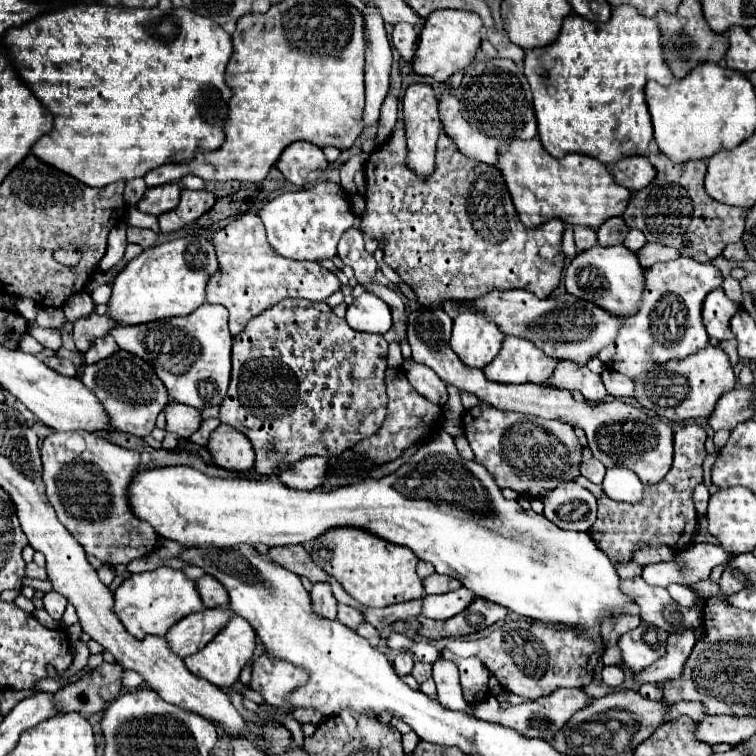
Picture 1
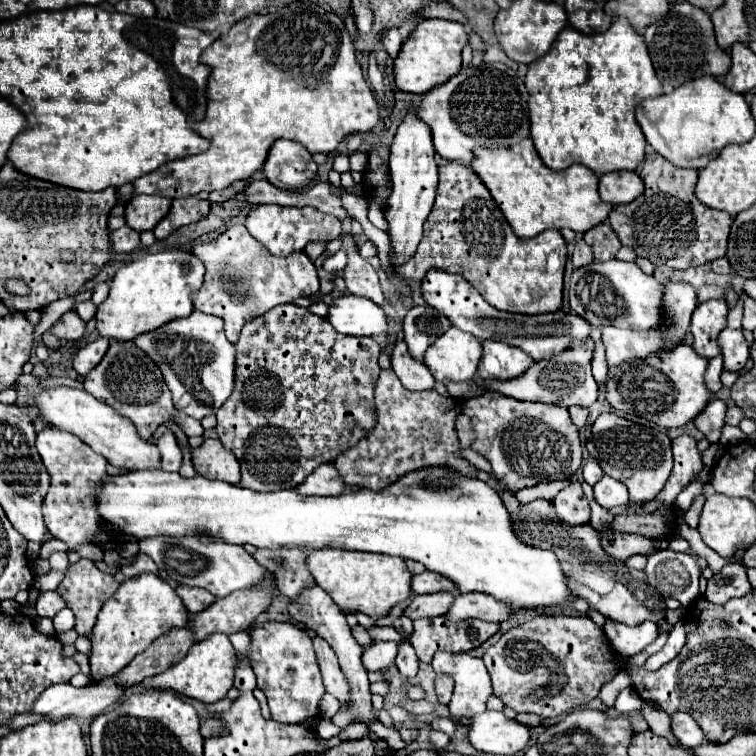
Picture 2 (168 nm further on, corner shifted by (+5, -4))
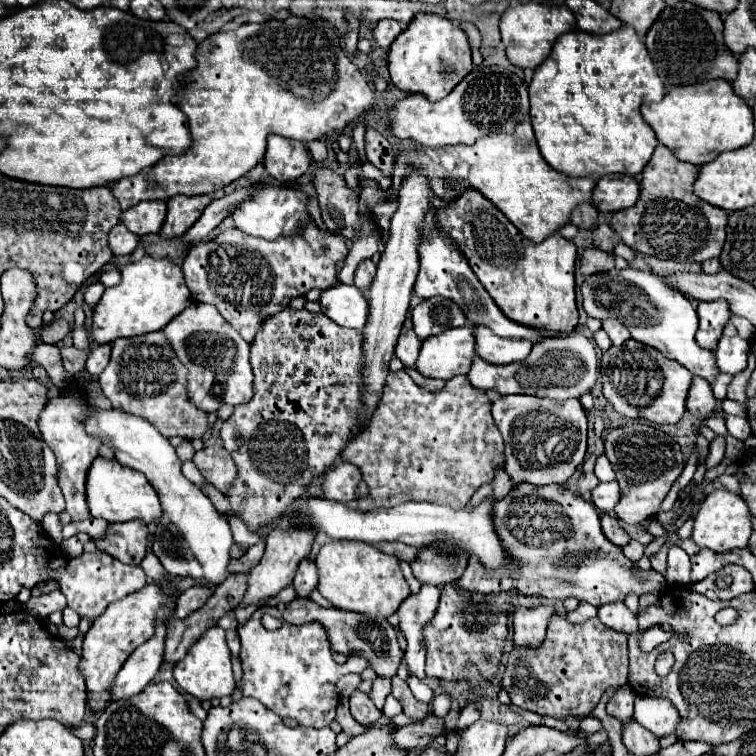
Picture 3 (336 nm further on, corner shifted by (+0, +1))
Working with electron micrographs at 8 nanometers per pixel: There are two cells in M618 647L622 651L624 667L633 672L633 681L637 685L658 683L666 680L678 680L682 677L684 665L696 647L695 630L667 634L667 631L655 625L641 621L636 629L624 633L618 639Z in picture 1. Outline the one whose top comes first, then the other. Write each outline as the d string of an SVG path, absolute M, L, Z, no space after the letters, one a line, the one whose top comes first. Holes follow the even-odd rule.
M641 621L636 629L624 633L618 639L624 667L632 672L642 672L665 655L667 631Z
M695 630L668 634L665 655L658 661L643 669L642 672L633 672L633 681L637 685L658 683L666 680L678 680L682 677L684 665L696 647Z

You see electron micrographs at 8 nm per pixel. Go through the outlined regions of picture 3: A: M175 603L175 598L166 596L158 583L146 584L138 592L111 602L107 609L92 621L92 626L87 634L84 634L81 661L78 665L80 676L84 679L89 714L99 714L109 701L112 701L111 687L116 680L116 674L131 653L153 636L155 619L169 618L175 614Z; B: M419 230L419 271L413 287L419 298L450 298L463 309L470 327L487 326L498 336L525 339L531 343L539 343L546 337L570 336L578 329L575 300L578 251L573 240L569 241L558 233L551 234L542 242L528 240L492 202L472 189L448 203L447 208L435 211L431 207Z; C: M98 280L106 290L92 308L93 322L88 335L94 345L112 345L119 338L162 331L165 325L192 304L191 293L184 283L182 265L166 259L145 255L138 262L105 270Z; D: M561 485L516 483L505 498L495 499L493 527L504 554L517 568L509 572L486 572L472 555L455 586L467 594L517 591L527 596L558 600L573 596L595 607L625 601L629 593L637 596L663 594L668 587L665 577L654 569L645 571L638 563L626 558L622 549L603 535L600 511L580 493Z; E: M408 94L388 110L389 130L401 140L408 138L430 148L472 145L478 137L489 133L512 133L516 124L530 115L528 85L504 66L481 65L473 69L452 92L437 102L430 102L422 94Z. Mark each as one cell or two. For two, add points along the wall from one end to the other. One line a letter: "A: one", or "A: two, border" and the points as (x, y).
A: one
B: two, border (436, 211), (439, 226), (462, 253), (494, 303), (510, 319), (539, 329), (546, 336)
C: two, border (121, 267), (121, 281), (106, 289)
D: one
E: one

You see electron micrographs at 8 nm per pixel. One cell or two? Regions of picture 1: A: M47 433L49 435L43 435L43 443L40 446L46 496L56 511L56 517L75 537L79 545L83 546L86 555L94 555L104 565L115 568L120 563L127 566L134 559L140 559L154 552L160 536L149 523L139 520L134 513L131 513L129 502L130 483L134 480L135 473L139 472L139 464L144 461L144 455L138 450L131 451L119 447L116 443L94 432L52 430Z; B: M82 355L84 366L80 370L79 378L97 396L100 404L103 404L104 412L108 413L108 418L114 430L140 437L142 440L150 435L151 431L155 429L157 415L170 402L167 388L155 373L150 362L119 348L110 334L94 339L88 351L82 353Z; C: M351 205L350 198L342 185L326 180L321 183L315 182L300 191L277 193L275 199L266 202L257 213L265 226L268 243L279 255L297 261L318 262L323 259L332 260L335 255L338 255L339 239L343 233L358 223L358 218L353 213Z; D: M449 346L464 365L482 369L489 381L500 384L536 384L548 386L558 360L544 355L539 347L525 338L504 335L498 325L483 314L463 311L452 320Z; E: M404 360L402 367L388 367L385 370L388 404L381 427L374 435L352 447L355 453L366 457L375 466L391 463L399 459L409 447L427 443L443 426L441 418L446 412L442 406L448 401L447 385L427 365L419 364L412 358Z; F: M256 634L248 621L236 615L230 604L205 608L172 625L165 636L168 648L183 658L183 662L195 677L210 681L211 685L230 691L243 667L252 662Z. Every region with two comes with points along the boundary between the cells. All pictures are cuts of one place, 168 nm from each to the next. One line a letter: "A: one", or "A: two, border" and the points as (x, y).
A: one
B: two, border (119, 349), (97, 362), (84, 365)
C: one
D: two, border (505, 335), (497, 355), (481, 368)
E: two, border (402, 367), (408, 382), (419, 393), (441, 406)
F: two, border (235, 613), (210, 641), (194, 653), (183, 658)

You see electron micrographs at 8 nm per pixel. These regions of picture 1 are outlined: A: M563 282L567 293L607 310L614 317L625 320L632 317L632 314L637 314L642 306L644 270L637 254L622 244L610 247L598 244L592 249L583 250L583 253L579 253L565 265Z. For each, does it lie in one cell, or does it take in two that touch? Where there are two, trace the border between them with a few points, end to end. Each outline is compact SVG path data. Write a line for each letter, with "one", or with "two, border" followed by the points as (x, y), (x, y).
A: one

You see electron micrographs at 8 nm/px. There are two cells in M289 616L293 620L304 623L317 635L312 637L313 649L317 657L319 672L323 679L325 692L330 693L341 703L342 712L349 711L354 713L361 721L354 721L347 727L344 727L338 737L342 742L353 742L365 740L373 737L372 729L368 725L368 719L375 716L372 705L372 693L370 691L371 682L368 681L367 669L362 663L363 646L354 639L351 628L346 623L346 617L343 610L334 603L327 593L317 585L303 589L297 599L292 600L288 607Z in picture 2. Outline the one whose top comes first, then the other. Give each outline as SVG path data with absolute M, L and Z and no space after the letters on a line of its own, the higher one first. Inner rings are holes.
M317 585L310 588L303 589L300 596L297 599L292 600L288 607L289 616L293 620L297 620L300 623L304 623L306 627L309 627L312 631L316 631L317 634L321 634L322 638L325 638L327 643L332 646L336 658L340 665L343 675L346 678L347 684L349 685L349 699L348 702L341 704L340 710L342 712L349 711L354 713L361 721L354 721L347 727L344 727L338 737L342 742L353 742L359 740L365 740L365 738L373 737L372 729L368 725L368 719L372 719L375 716L372 705L372 693L370 691L371 682L368 681L367 669L362 663L363 646L357 643L354 639L351 628L346 623L346 617L342 613L343 610L334 603L327 593Z
M321 634L314 635L311 641L317 657L319 672L321 672L325 692L336 697L341 704L348 702L349 685L342 670L340 670L334 649L327 643L325 638L322 638Z

